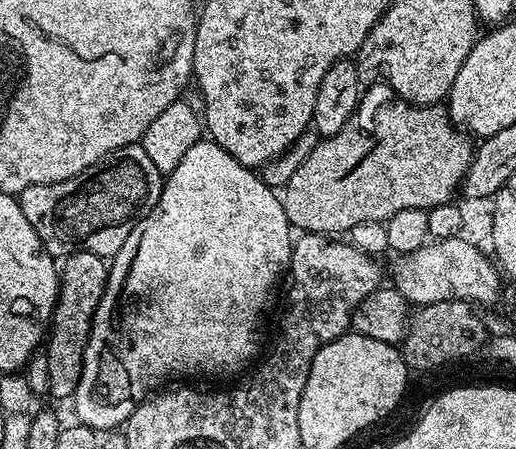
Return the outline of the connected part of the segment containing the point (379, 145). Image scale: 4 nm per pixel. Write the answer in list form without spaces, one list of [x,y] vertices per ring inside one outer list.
[[[401,99],[394,103],[385,105],[376,114],[371,132],[363,132],[358,122],[346,124],[337,134],[320,139],[313,152],[301,162],[281,189],[283,209],[292,229],[303,234],[347,234],[361,223],[384,223],[393,218],[397,210],[426,210],[456,199],[455,192],[457,196],[463,176],[471,165],[472,137],[454,124],[446,107],[439,104],[420,106]]]

